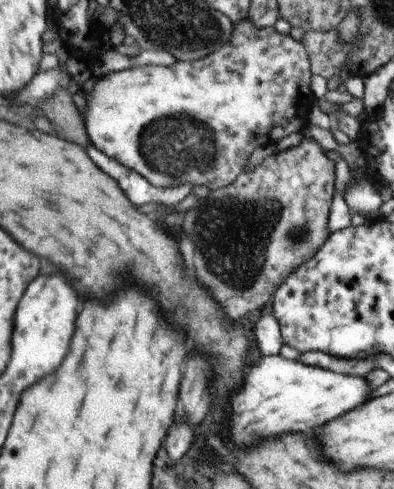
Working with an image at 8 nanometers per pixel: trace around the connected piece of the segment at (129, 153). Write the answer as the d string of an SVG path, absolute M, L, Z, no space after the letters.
M244 20L235 24L235 31L232 38L218 52L208 55L199 61L178 61L176 66L142 65L135 66L123 71L116 71L106 76L95 79L93 89L87 93L79 91L86 101L86 110L83 112L83 119L87 126L87 131L98 150L108 154L110 158L118 160L120 164L140 172L150 184L154 186L180 186L180 184L196 184L196 186L206 186L215 191L232 184L246 168L250 162L250 156L256 148L266 146L270 143L277 143L281 138L286 138L294 132L302 132L304 126L310 120L312 104L317 100L310 88L313 67L309 57L309 49L304 43L294 40L292 36L280 34L275 27L258 28L253 21Z

